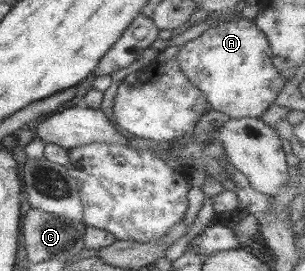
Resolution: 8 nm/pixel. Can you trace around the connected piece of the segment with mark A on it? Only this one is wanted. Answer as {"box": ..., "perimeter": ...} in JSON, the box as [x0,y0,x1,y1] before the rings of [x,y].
{"box":[176,20,286,119],"perimeter":[[[232,20],[182,45],[176,60],[186,78],[207,96],[210,108],[230,119],[243,119],[260,118],[286,84],[272,63],[274,56],[267,36],[253,20]]]}

